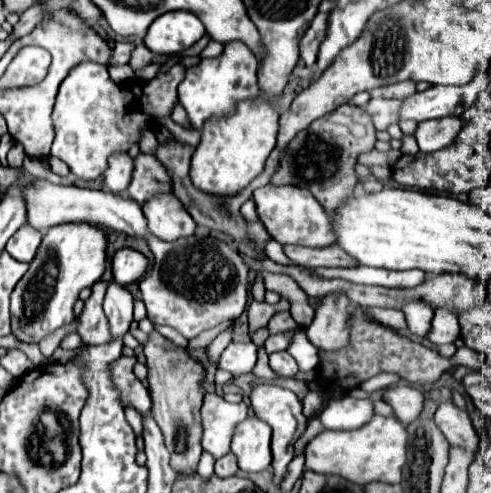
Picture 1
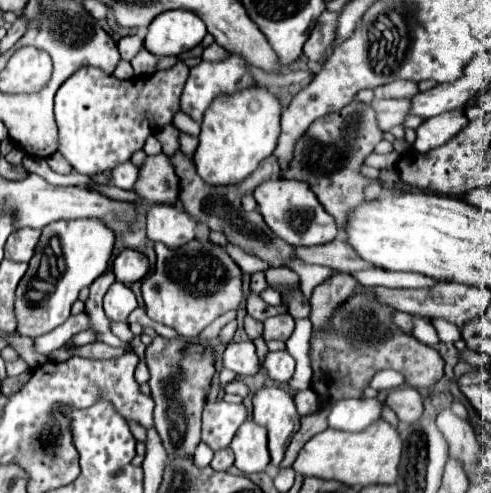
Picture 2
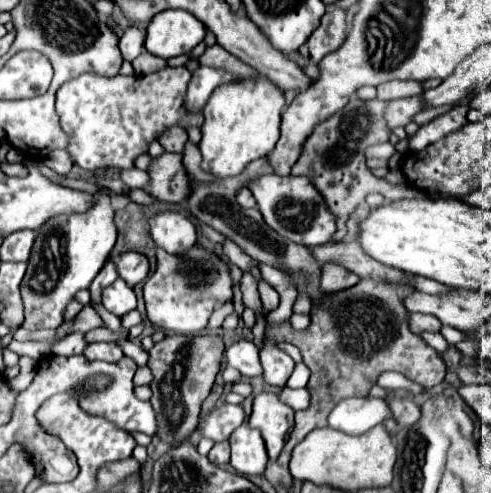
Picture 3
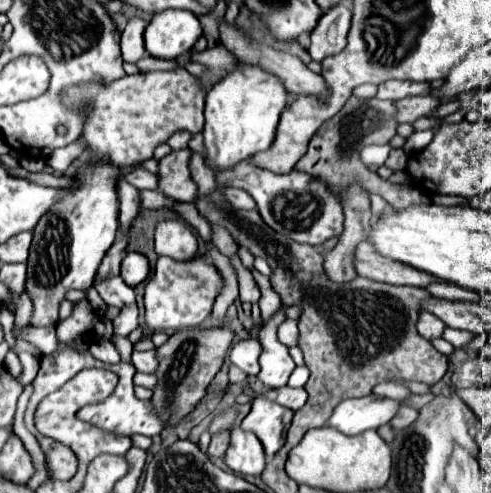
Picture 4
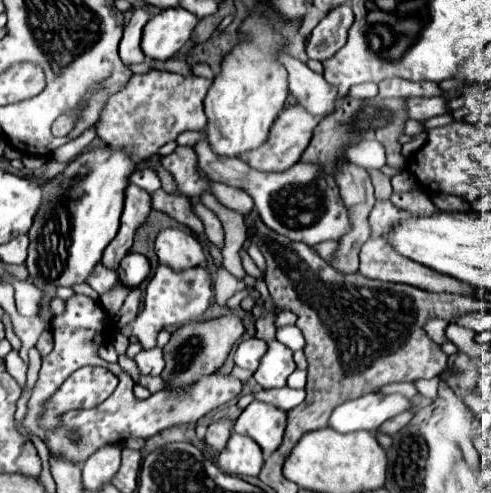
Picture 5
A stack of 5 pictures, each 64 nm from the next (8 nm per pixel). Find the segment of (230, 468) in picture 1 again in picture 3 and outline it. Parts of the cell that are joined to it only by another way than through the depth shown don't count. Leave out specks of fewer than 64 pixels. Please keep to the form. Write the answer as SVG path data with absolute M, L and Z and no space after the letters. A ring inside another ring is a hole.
M220 442L220 444L214 444L214 448L210 450L208 454L208 460L216 466L224 466L230 462L230 444L228 442Z

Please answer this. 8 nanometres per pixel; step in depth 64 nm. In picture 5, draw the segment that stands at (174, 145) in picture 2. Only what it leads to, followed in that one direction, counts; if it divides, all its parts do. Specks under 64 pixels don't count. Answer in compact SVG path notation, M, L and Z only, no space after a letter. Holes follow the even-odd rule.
M186 131L177 136L176 143L178 146L193 146L198 140L204 138L205 134L202 132Z

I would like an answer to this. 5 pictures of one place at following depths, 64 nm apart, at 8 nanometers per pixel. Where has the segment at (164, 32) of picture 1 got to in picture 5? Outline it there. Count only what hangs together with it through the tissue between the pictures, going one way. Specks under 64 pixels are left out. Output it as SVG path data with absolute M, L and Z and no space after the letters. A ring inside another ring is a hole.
M168 8L168 10L162 10L160 14L156 14L144 26L144 32L142 32L142 50L152 60L168 60L168 58L174 58L182 48L186 48L186 46L192 44L192 36L194 36L196 26L198 26L198 18L192 12L184 10L184 8Z

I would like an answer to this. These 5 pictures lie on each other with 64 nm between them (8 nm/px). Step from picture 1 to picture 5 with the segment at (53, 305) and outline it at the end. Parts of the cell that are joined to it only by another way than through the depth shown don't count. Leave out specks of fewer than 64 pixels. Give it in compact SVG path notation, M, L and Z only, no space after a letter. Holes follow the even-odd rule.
M94 140L92 146L72 160L62 174L48 184L42 184L44 204L28 232L30 248L26 266L32 284L42 290L38 316L44 322L50 324L54 318L50 302L56 298L56 288L84 284L92 268L100 262L104 248L118 234L124 188L134 170L136 162L130 156L108 146L104 148L104 144Z

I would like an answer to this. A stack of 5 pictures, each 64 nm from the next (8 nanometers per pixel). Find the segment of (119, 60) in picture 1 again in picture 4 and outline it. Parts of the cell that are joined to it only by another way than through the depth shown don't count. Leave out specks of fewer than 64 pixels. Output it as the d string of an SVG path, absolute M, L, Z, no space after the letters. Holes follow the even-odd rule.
M132 18L126 24L126 28L122 32L122 40L120 40L124 62L138 62L146 54L144 40L142 40L144 28L146 28L146 22L142 18Z

